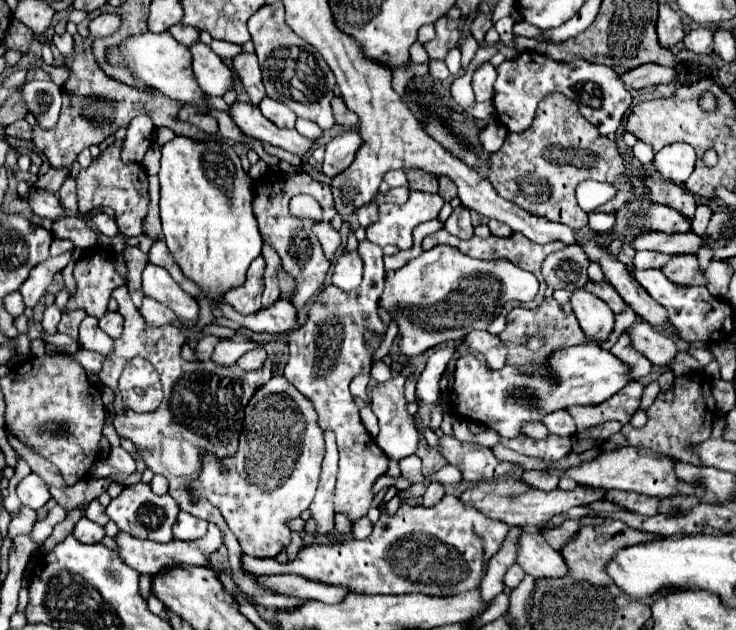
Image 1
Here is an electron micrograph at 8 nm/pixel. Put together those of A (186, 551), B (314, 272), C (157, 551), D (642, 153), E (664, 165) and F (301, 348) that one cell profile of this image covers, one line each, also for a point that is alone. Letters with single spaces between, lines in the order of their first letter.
A C
B
D
E
F

